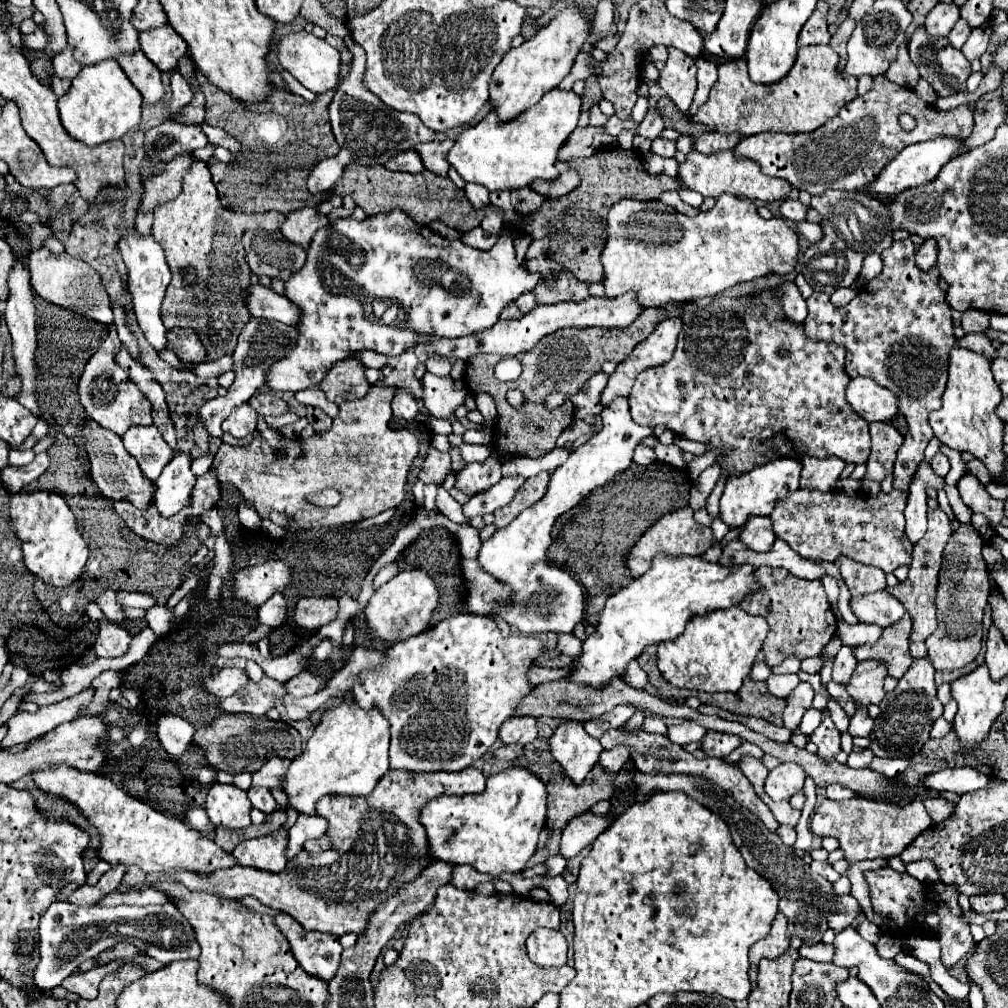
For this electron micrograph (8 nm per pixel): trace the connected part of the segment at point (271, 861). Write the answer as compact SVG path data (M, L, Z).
M288 807L286 809L287 821L283 829L267 835L267 837L257 837L257 839L249 839L249 841L241 841L235 851L233 857L237 859L239 865L245 867L255 867L261 871L269 871L269 873L277 873L283 871L287 865L285 859L285 847L287 847L287 837L289 829L295 824L298 817L295 809Z

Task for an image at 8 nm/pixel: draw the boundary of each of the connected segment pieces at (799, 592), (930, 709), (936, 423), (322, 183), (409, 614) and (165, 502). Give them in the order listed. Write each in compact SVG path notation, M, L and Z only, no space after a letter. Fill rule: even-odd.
M759 567L755 579L763 585L763 591L743 599L739 607L751 615L765 617L771 627L763 643L767 665L775 667L787 657L807 659L819 655L837 631L837 619L831 611L821 581L799 579L785 569L773 569L773 567Z
M929 659L913 661L909 671L901 677L899 685L885 695L885 699L879 703L881 713L875 719L873 731L869 735L871 743L869 749L875 757L905 757L911 759L921 751L925 741L929 739L929 731L933 721L943 715L943 705L937 699L937 687L933 681L935 669L931 667Z
M953 347L949 359L949 381L943 393L943 407L929 415L929 427L933 429L935 437L955 451L967 451L977 457L989 471L995 483L1003 483L1003 471L1007 455L1003 451L1003 427L1005 423L995 415L997 405L1001 403L1003 395L997 387L991 361L983 355L977 355L963 347Z
M351 35L345 37L347 49L353 53L353 63L349 75L343 79L339 89L333 95L333 101L329 103L329 119L333 127L333 135L337 143L341 145L341 151L337 157L323 159L309 175L307 187L311 193L325 193L329 191L343 173L343 167L347 163L359 163L359 165L383 165L391 157L395 157L401 151L411 149L415 143L433 141L435 131L429 131L421 119L413 113L399 113L389 107L385 107L367 87L363 85L363 73L365 73L365 49L351 39Z
M423 569L403 571L403 573L395 575L391 581L381 585L373 593L373 597L369 599L369 603L365 607L367 625L369 625L371 635L379 637L387 643L405 641L413 635L419 635L421 631L427 629L431 613L437 607L437 599L439 599L437 585L433 583L433 579Z
M177 453L169 467L159 475L155 481L157 493L155 493L155 505L161 515L171 517L179 513L181 509L189 507L195 475L191 471L191 455L189 453Z

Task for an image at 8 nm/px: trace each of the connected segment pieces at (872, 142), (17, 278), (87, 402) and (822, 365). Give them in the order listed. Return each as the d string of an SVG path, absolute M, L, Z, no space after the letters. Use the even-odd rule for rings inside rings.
M881 75L875 77L869 93L847 103L839 115L829 119L829 123L821 129L811 133L757 133L753 137L743 137L735 147L735 153L737 157L757 161L761 171L769 177L787 179L797 189L805 189L811 195L821 195L825 189L865 189L885 167L885 163L889 163L889 159L893 159L907 145L935 137L967 139L971 131L973 111L967 105L951 111L937 111L933 105L919 99L913 89L897 87L897 83ZM901 113L911 113L917 119L917 127L913 131L901 129L897 121Z
M15 263L13 271L9 275L9 299L7 299L7 309L5 309L5 321L11 333L13 341L13 359L15 359L15 373L21 379L21 391L17 395L17 401L25 409L29 409L35 417L39 417L39 407L37 407L37 397L35 397L35 381L37 381L37 365L35 365L35 349L37 349L37 331L35 331L35 305L33 305L33 291L31 291L31 275L23 267L23 263Z
M109 325L109 335L103 341L103 345L99 347L99 351L95 355L91 355L91 359L85 365L85 371L79 379L79 397L81 397L81 405L85 407L87 415L97 421L101 427L123 435L129 427L133 425L151 425L151 407L149 407L149 399L145 399L145 395L141 395L141 391L137 391L137 385L129 379L129 375L125 375L125 371L121 367L117 367L115 363L115 355L117 355L117 347L121 347L115 325Z
M755 291L751 299L693 299L685 303L681 319L683 331L671 361L645 369L635 379L629 395L629 411L635 423L647 427L663 425L685 439L707 443L709 449L725 449L725 453L717 455L715 463L723 469L727 467L729 475L743 475L751 467L759 467L777 457L801 461L805 455L819 459L835 455L855 465L869 459L869 423L855 415L845 401L845 387L849 383L843 369L845 349L837 343L813 341L805 337L803 325L789 323L781 315L781 291Z

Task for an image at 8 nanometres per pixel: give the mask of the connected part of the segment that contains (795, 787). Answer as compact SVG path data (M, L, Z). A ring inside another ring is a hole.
M781 763L773 771L769 771L769 777L765 781L765 791L773 801L787 801L797 791L803 789L805 783L805 769L795 763Z

